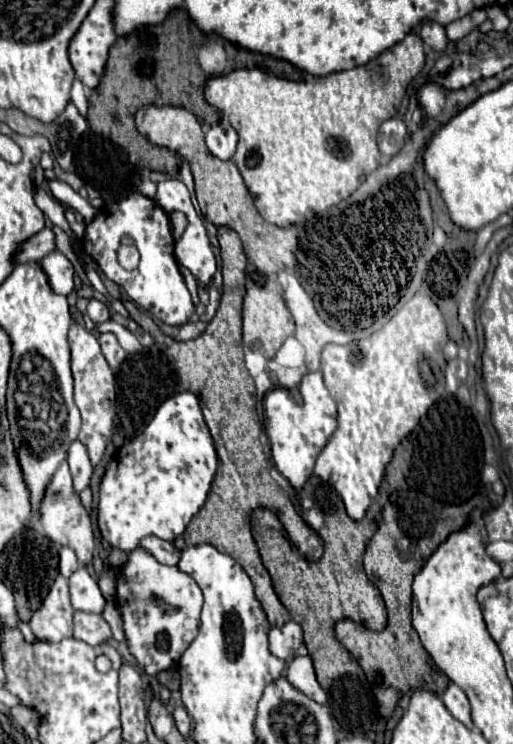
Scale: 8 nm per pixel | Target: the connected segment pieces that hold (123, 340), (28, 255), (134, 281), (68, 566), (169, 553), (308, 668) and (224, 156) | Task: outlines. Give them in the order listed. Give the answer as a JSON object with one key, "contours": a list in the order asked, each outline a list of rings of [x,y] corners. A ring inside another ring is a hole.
{"contours":[[[[108,320],[108,322],[102,322],[102,324],[90,324],[90,330],[92,330],[92,332],[98,332],[98,334],[102,334],[102,332],[112,332],[112,334],[118,338],[120,346],[122,346],[128,354],[134,354],[134,352],[140,350],[138,338],[136,338],[126,326],[114,322],[114,320]]],[[[44,228],[36,236],[32,236],[28,242],[20,246],[20,252],[16,256],[16,262],[30,262],[30,260],[42,260],[46,254],[56,250],[56,234],[52,228]]],[[[132,192],[120,202],[112,202],[100,208],[94,220],[86,226],[82,244],[84,244],[84,252],[102,268],[102,272],[112,282],[116,282],[128,294],[128,298],[138,308],[144,308],[152,316],[172,326],[186,324],[188,318],[194,314],[190,292],[186,288],[186,282],[180,274],[180,268],[174,256],[174,236],[172,236],[170,218],[152,198]],[[122,236],[132,236],[140,252],[140,268],[136,270],[124,270],[118,264],[116,252],[120,248]]],[[[70,548],[60,550],[60,566],[58,568],[64,578],[70,578],[70,574],[80,568],[80,562],[78,562],[78,556],[74,554],[74,550],[70,550]]],[[[148,536],[148,538],[144,538],[140,542],[140,546],[146,548],[162,564],[168,564],[168,566],[176,566],[178,564],[180,550],[168,540],[162,540],[162,538],[156,538],[156,536]]],[[[294,656],[294,660],[288,666],[286,678],[288,678],[288,682],[294,688],[304,692],[312,700],[316,700],[320,704],[326,704],[326,692],[322,690],[322,686],[318,684],[318,680],[314,676],[314,668],[312,668],[310,656]]],[[[228,122],[212,124],[206,130],[206,146],[220,160],[230,160],[230,156],[236,150],[236,142],[238,142],[236,130]]]]}

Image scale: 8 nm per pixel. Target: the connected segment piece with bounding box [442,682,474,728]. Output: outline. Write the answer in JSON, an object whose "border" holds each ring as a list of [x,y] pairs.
{"border":[[[450,682],[450,686],[446,688],[442,700],[444,700],[446,708],[450,710],[450,714],[452,714],[454,718],[458,718],[464,726],[474,728],[474,726],[472,726],[472,720],[470,720],[470,704],[468,704],[468,700],[466,700],[466,694],[464,694],[456,684]]]}

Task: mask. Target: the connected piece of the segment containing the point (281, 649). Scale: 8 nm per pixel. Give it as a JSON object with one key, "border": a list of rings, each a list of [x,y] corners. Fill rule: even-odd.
{"border":[[[294,620],[286,622],[284,626],[280,628],[270,628],[268,632],[268,646],[270,646],[270,652],[274,656],[278,656],[280,660],[288,660],[290,656],[296,654],[296,650],[300,648],[302,644],[302,628],[300,624],[296,624]]]}

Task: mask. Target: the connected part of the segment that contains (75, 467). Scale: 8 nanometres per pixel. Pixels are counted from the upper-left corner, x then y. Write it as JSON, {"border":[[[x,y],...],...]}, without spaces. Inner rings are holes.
{"border":[[[74,440],[70,446],[68,446],[68,452],[66,452],[66,462],[70,466],[70,472],[72,472],[72,478],[74,478],[74,488],[78,492],[82,492],[90,478],[92,478],[92,464],[90,464],[90,458],[88,458],[88,450],[86,446],[80,442],[80,440]]]}

